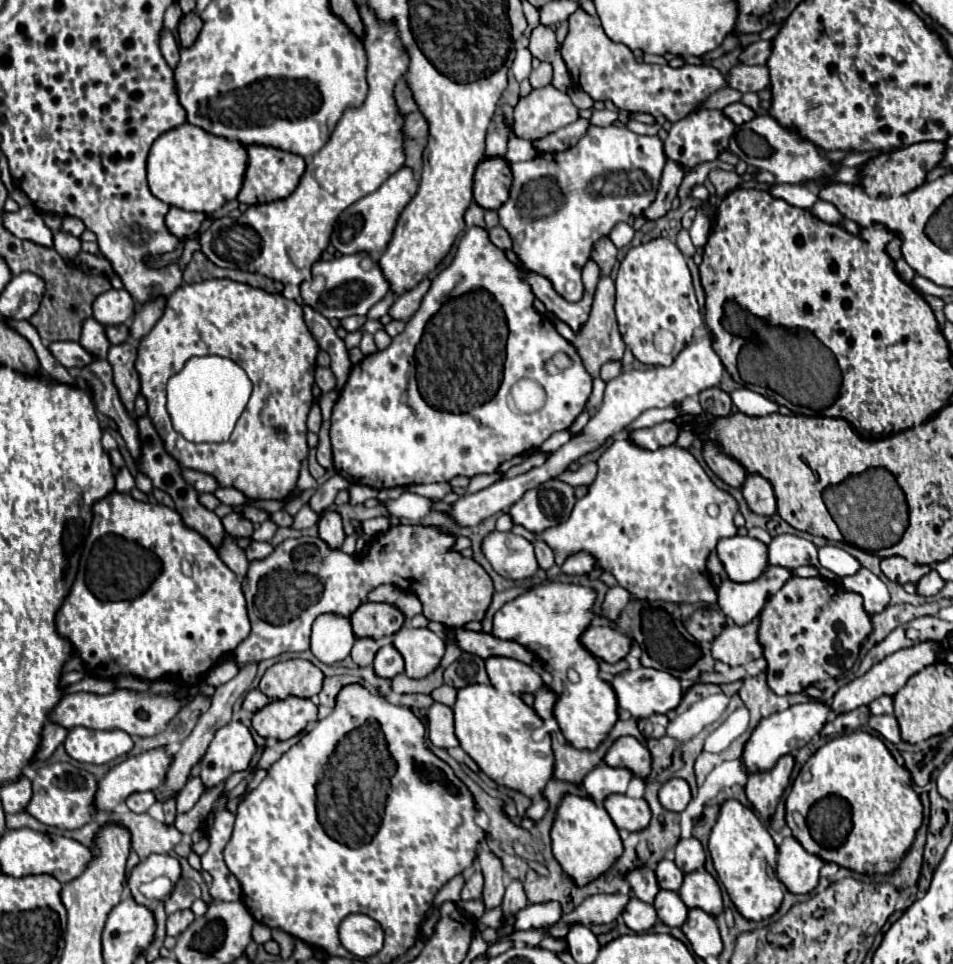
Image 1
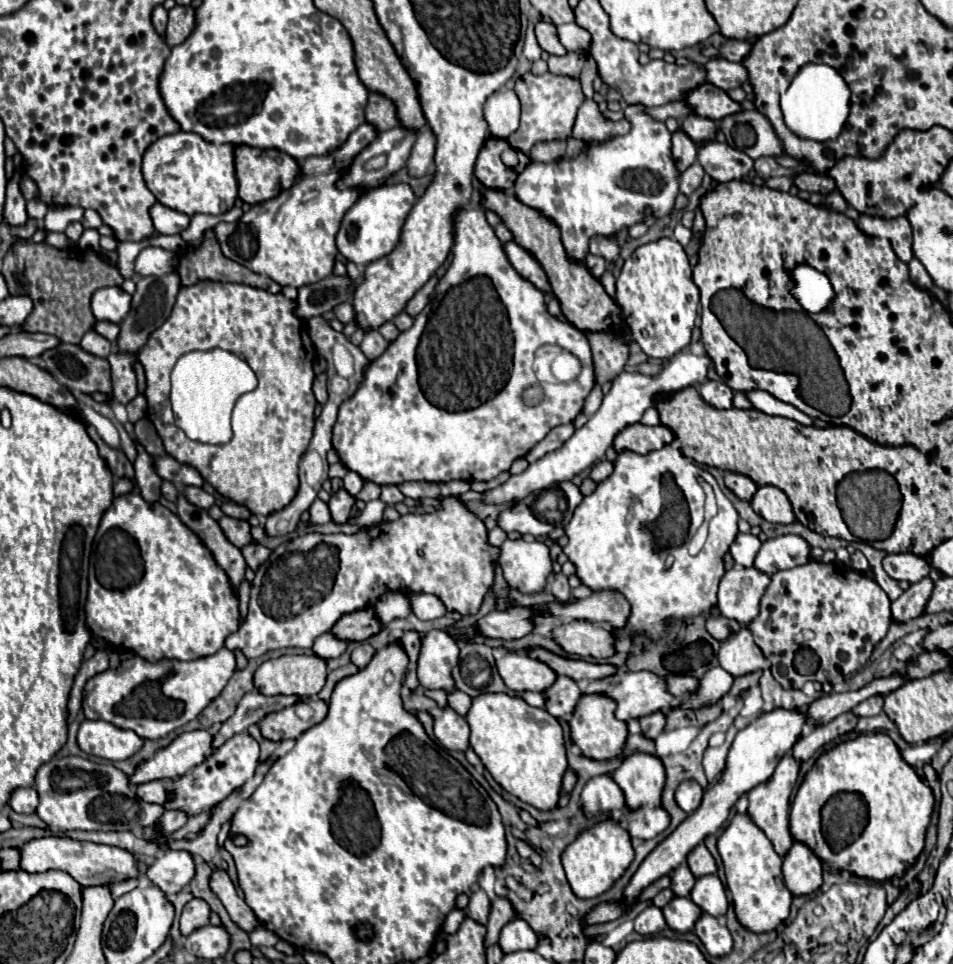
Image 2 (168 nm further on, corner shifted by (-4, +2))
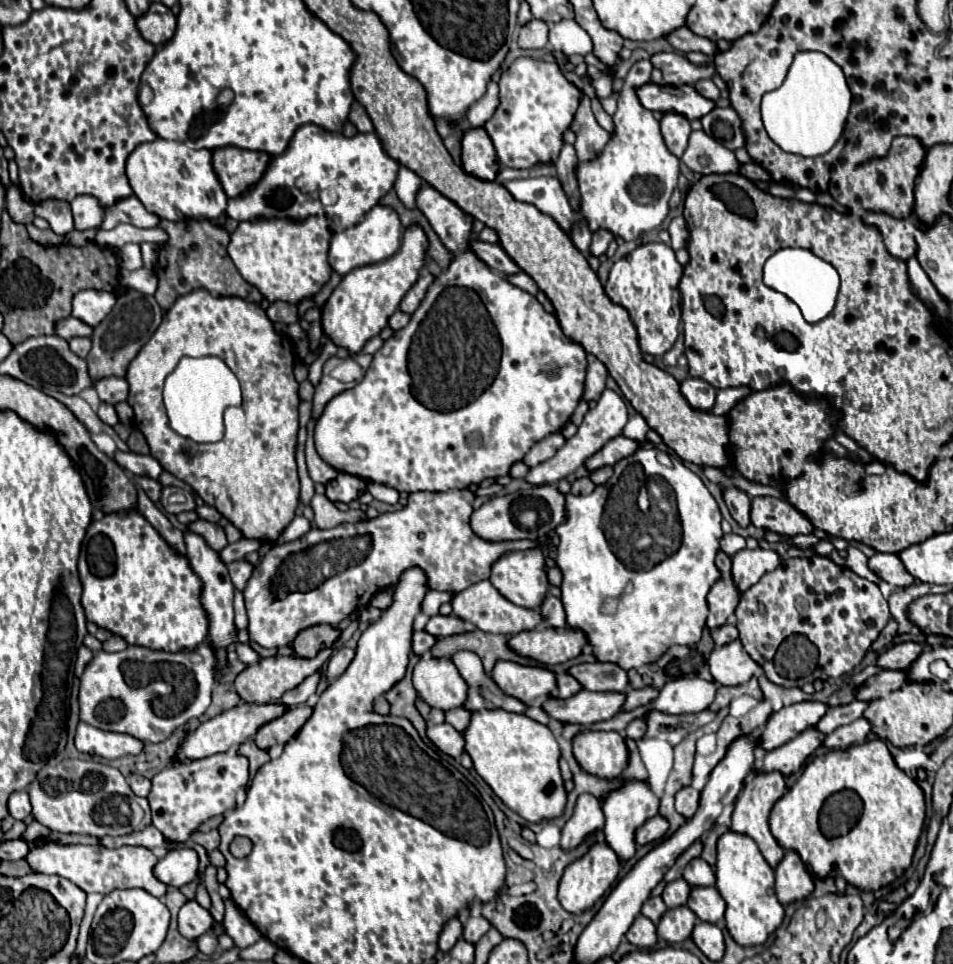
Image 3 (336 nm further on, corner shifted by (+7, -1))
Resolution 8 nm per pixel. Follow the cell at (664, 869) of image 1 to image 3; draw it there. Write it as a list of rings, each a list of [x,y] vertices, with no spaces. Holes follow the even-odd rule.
[[[675,879],[675,881],[671,881],[671,883],[663,889],[663,895],[661,895],[661,897],[663,897],[665,905],[667,905],[669,909],[673,909],[673,907],[681,907],[681,905],[687,903],[689,891],[691,891],[691,885],[685,883],[685,879]]]

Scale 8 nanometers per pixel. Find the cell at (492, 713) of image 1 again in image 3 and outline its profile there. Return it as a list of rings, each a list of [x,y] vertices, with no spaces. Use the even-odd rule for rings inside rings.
[[[483,709],[473,713],[471,725],[463,737],[475,771],[511,811],[529,823],[563,815],[567,791],[559,771],[559,745],[549,727],[527,715],[507,713],[503,709]]]

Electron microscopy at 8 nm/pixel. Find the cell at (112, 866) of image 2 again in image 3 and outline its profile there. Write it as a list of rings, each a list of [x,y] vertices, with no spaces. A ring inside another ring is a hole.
[[[47,843],[43,847],[31,847],[27,861],[31,869],[37,873],[47,875],[59,875],[69,881],[73,881],[77,887],[81,887],[85,893],[101,893],[107,895],[115,889],[133,889],[141,887],[155,895],[157,899],[165,897],[167,889],[165,883],[161,883],[153,875],[153,867],[157,865],[157,857],[147,847],[131,847],[123,845],[119,849],[107,849],[101,845],[61,845],[61,843]]]

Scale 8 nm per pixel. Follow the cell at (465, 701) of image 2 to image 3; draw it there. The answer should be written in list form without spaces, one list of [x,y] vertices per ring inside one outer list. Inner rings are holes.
[[[459,707],[459,709],[451,709],[451,711],[447,711],[445,713],[445,721],[449,723],[449,725],[453,725],[459,733],[463,733],[465,731],[465,727],[469,725],[469,711],[465,711],[465,707]]]

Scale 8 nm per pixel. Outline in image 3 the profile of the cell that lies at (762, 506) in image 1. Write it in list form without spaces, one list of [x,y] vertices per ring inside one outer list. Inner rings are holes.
[[[753,497],[751,501],[751,523],[765,531],[781,535],[815,533],[813,523],[801,515],[791,503],[775,497]]]

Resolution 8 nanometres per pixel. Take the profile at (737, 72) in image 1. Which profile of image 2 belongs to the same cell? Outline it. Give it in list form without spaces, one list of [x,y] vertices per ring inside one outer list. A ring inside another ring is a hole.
[[[714,58],[704,64],[704,68],[708,72],[708,82],[726,92],[732,88],[740,88],[744,82],[748,82],[748,70],[742,64],[730,62],[726,58]]]

